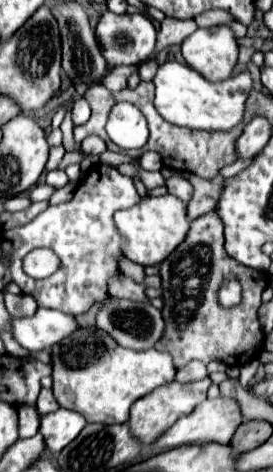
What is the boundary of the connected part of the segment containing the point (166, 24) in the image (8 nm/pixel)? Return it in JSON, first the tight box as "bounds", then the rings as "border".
{"bounds":[155,19,197,55],"border":[[[165,19],[161,23],[161,31],[157,33],[157,45],[155,45],[155,55],[165,49],[167,45],[173,45],[173,43],[181,43],[185,37],[189,37],[193,31],[197,29],[197,23],[191,19],[191,21],[179,21],[179,19]]]}

